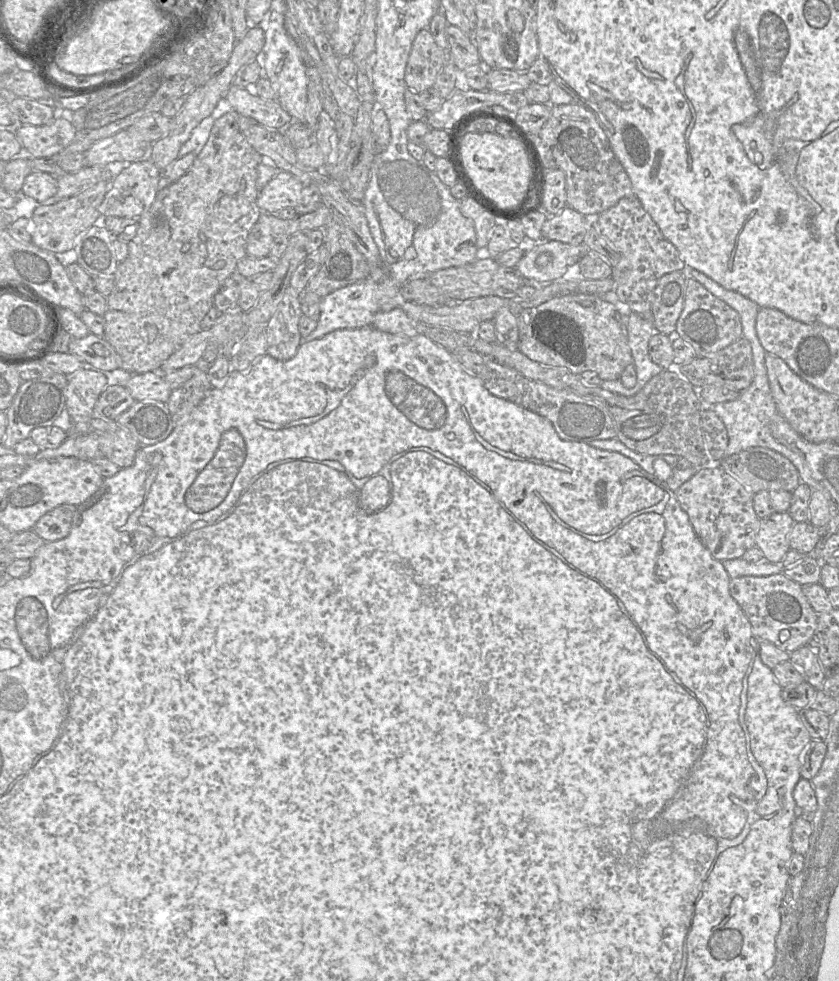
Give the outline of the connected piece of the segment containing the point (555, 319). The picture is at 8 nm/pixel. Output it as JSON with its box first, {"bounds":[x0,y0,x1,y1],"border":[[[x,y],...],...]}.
{"bounds":[517,293,633,381],"border":[[[567,293],[527,309],[517,316],[519,330],[519,351],[530,360],[550,367],[564,367],[571,373],[580,375],[594,371],[602,381],[619,380],[624,369],[633,364],[633,356],[628,345],[628,311],[611,297],[585,293]]]}

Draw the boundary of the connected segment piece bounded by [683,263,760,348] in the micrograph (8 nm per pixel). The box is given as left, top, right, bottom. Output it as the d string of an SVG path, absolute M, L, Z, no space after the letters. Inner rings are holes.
M686 263L683 270L688 277L693 278L697 282L699 282L710 293L712 293L720 300L724 301L739 314L742 325L743 337L749 341L751 348L754 348L753 342L751 341L751 334L754 333L755 315L756 313L758 313L760 307L749 298L743 296L742 294L736 291L724 288L722 285L717 283L715 280L710 278L703 272L694 269Z

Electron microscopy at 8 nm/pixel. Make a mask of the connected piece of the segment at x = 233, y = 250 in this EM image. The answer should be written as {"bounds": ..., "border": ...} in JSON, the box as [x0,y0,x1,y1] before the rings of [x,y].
{"bounds":[103,110,262,374],"border":[[[227,110],[214,122],[210,130],[206,130],[201,141],[200,148],[196,152],[196,158],[188,171],[176,182],[163,184],[158,191],[156,199],[150,208],[139,217],[139,228],[136,235],[128,242],[129,254],[119,263],[114,274],[115,287],[107,296],[107,311],[103,315],[105,320],[104,337],[114,347],[121,359],[121,367],[132,374],[159,371],[161,365],[175,351],[177,351],[189,337],[200,332],[201,321],[209,309],[214,305],[214,296],[223,282],[230,277],[237,267],[239,260],[246,256],[246,243],[250,230],[258,222],[262,211],[257,205],[258,189],[256,187],[257,169],[262,162],[262,156],[249,144],[239,129],[239,119],[244,117],[235,110]]]}

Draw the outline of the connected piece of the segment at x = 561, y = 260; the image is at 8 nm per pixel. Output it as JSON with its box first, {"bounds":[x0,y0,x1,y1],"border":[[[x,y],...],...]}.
{"bounds":[515,239,587,283],"border":[[[543,239],[524,253],[515,269],[529,281],[551,283],[554,280],[562,278],[568,270],[575,269],[575,265],[586,250],[587,248],[583,244],[572,245],[560,241]]]}

